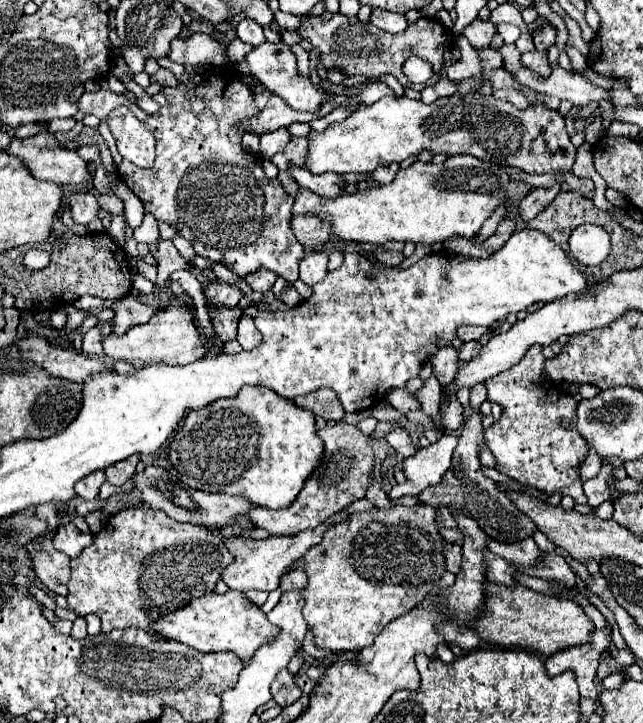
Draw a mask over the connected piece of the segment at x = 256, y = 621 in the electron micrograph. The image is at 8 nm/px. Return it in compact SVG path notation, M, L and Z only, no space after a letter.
M227 590L225 594L205 594L197 600L185 604L185 608L177 608L179 612L169 612L157 622L153 622L153 632L161 638L177 640L185 646L191 646L199 652L235 652L243 662L249 662L253 652L263 644L271 642L279 630L267 620L259 606L249 602L245 594Z

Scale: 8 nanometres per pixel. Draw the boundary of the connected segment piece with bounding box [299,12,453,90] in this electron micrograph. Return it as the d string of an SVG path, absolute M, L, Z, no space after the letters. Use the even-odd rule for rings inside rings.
M323 12L321 16L305 16L303 18L303 26L299 28L299 34L309 40L313 44L313 48L321 50L321 60L319 66L329 68L339 68L343 70L347 76L355 76L361 74L367 80L377 80L381 74L391 74L395 76L405 88L409 84L409 88L415 90L423 90L425 86L433 86L439 82L439 70L443 66L443 54L445 50L453 44L451 34L435 20L435 18L419 18L417 22L409 24L403 32L399 34L389 34L385 30L375 28L369 22L361 22L357 16L343 16L343 14L331 14L331 12ZM411 56L419 56L423 60L427 60L433 66L433 76L429 78L427 84L417 86L411 84L407 80L407 76L403 74L403 62Z

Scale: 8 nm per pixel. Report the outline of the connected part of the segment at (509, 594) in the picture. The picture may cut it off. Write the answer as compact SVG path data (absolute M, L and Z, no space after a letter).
M485 582L485 604L481 616L473 620L473 630L483 636L489 644L501 646L521 646L525 650L533 650L543 656L551 656L563 648L585 644L591 638L593 622L583 612L581 606L567 598L539 594L521 584L517 588L505 588L505 584L489 584Z

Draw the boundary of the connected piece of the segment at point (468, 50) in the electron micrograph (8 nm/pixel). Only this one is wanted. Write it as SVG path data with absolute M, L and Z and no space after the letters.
M458 36L455 46L461 52L461 58L455 63L455 69L442 68L452 81L461 81L480 72L481 65L478 52L464 36Z

